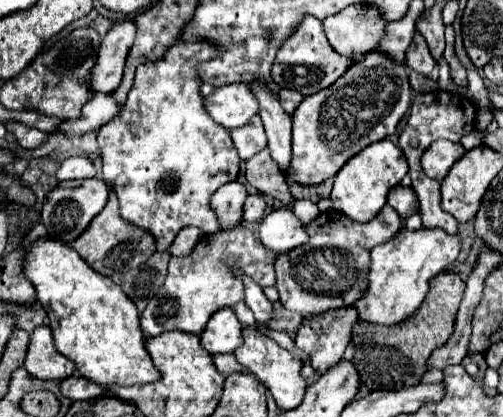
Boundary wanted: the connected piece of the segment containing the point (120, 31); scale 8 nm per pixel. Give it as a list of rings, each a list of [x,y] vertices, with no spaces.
[[[121,20],[113,24],[113,28],[107,32],[97,50],[97,60],[95,66],[91,68],[89,76],[91,92],[109,94],[115,90],[115,86],[119,86],[127,50],[131,48],[133,40],[135,40],[135,26],[131,26],[131,20]]]

